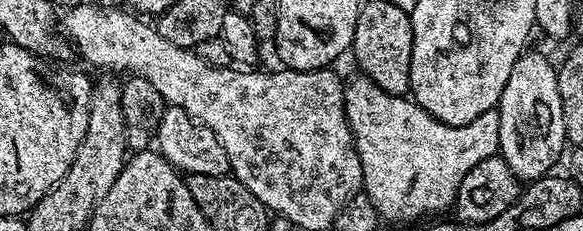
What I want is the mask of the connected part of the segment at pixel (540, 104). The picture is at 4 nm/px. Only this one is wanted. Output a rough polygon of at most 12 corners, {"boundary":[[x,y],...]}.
{"boundary":[[524,51],[497,111],[498,155],[531,181],[531,156],[567,144],[557,68]]}

